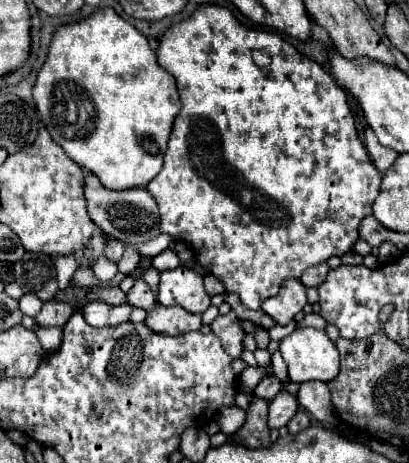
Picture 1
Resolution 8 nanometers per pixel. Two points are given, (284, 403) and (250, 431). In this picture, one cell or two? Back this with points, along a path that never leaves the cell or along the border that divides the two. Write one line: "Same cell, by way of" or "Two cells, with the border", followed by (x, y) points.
Two cells, with the border (269, 402), (268, 425), (270, 426), (271, 430)

